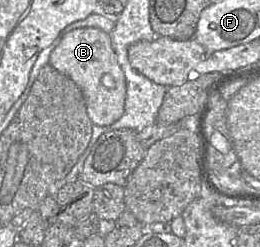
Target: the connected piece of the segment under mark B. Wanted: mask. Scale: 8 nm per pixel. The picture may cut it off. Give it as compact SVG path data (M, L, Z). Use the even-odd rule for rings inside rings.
M79 28L61 34L56 42L49 64L80 88L92 123L105 126L120 119L125 110L126 81L117 62L110 34L98 28Z

